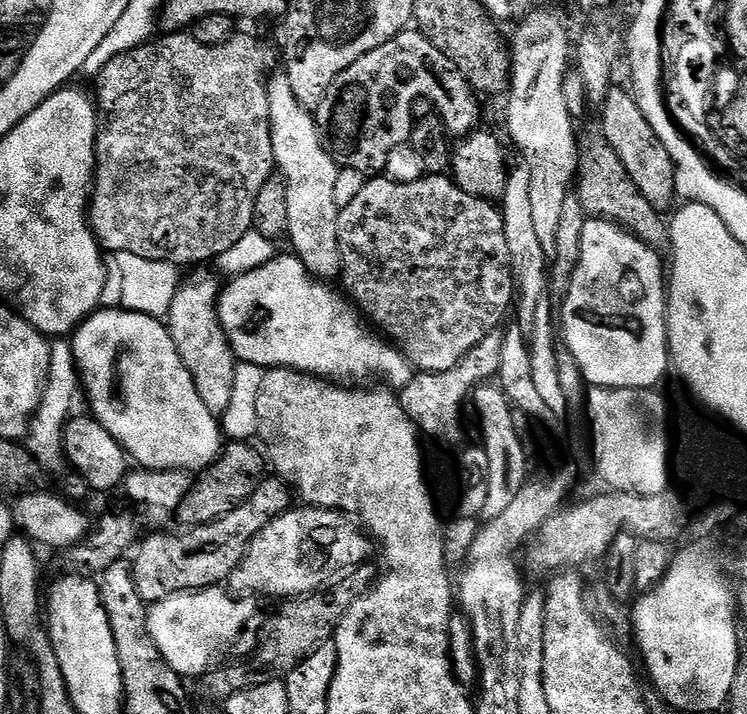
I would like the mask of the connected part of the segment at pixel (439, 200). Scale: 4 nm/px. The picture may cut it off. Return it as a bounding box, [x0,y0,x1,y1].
[338,174,516,372]

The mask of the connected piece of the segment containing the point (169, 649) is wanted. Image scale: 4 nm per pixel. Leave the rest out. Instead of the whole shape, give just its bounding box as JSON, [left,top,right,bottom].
[148,586,255,678]

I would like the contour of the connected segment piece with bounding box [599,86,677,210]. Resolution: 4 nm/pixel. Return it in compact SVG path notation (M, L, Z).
M619 86L608 89L606 100L600 112L600 128L602 138L610 146L614 146L614 154L622 158L622 166L626 166L626 174L634 178L634 186L642 190L642 198L650 202L658 210L664 210L671 200L677 199L676 167L670 158L670 150L662 146L662 142L654 134L654 126L646 122L646 114L638 106L635 95L631 91L623 92Z

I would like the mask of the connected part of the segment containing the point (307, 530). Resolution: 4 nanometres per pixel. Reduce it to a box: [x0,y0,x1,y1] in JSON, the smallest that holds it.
[230,506,374,602]

